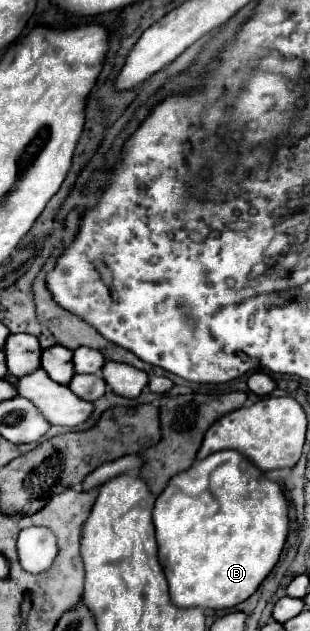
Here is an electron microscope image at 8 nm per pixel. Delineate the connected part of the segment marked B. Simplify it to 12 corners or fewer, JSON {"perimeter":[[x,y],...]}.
{"perimeter":[[228,449],[154,505],[178,607],[230,609],[278,563],[288,499]]}

